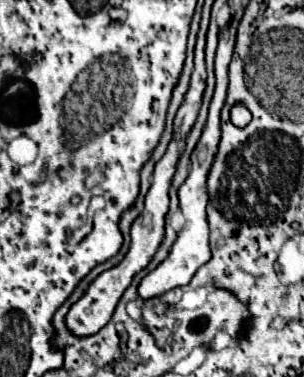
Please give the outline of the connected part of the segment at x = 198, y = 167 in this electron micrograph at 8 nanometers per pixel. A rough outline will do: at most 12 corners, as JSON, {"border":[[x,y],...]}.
{"border":[[239,18],[219,30],[215,94],[179,186],[185,226],[139,284],[141,300],[185,286],[209,262],[207,168],[219,142]]}

